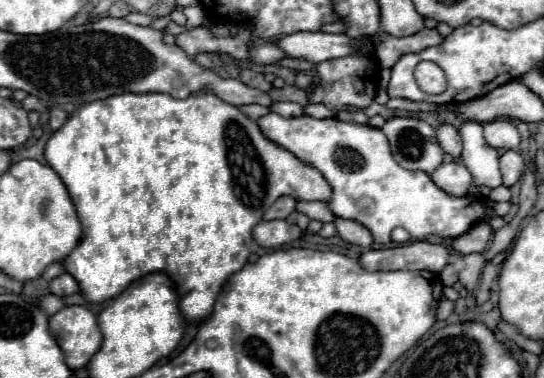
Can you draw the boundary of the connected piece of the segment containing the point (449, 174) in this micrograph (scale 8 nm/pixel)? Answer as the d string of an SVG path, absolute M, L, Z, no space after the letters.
M443 163L433 175L431 175L433 183L445 191L447 195L455 195L455 197L463 197L467 195L467 189L471 185L471 173L467 171L467 167L463 167L463 163Z

